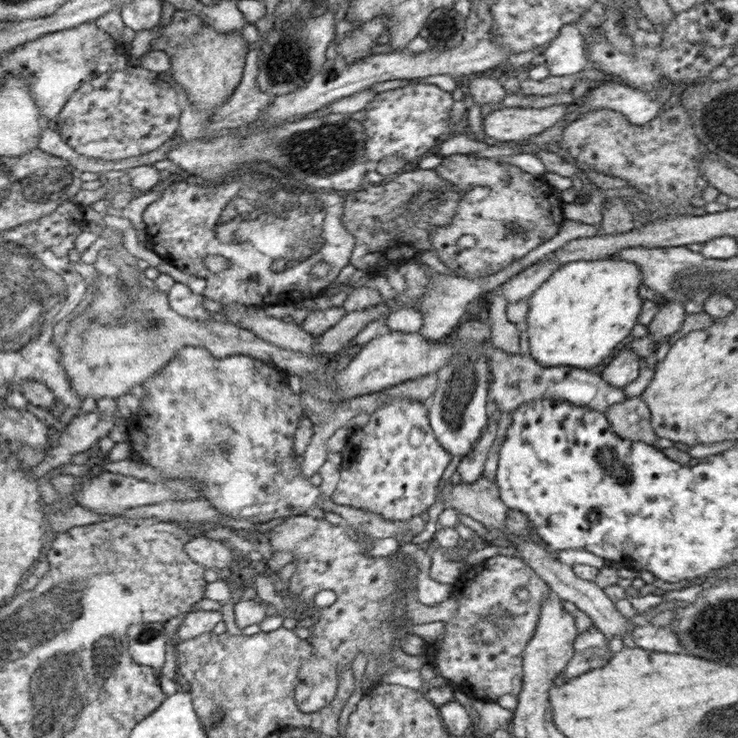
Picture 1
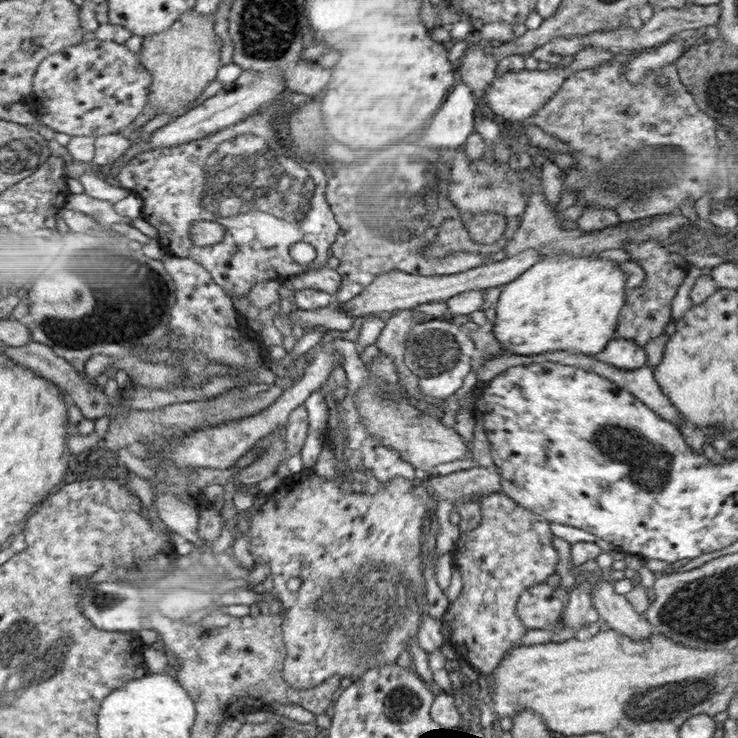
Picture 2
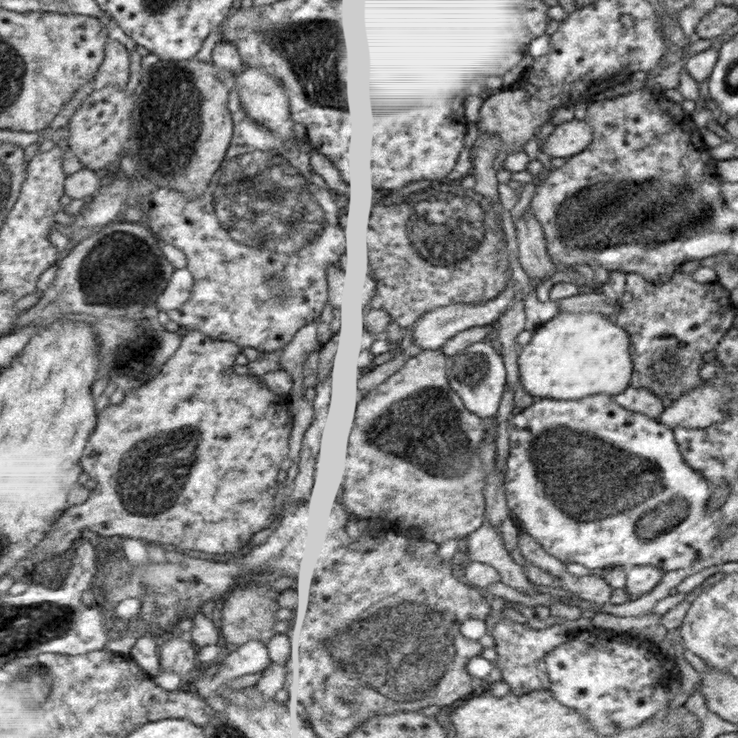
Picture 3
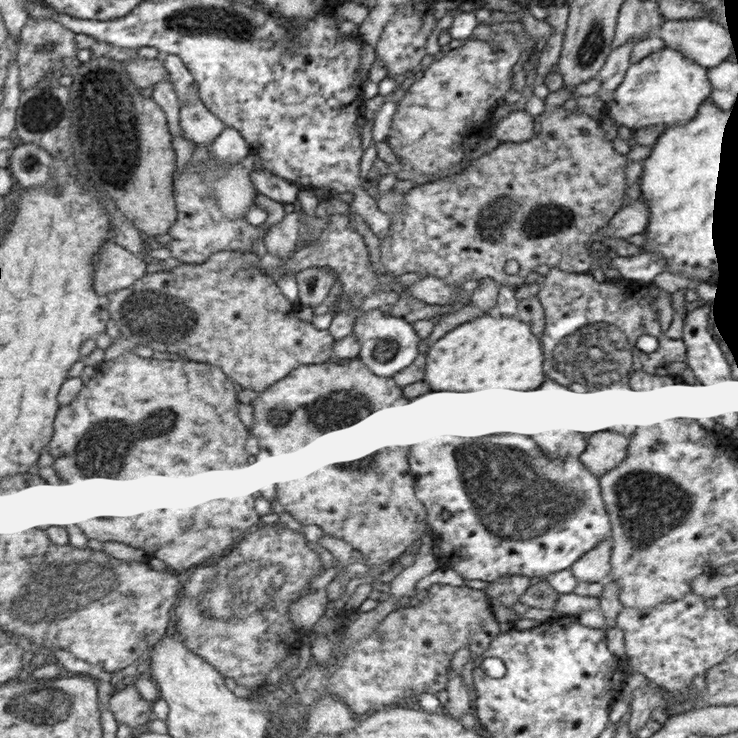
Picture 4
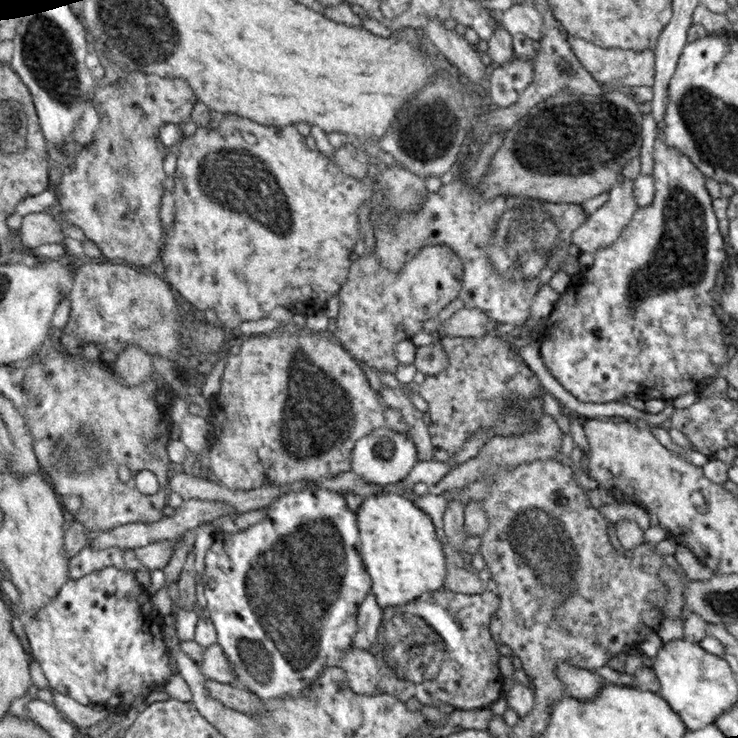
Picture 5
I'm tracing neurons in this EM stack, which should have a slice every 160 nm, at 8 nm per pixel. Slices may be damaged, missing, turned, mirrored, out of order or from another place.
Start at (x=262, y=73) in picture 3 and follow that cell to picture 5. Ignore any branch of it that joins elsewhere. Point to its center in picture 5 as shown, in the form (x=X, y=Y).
(x=603, y=228)

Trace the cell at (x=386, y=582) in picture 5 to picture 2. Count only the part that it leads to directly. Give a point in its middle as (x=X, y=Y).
(x=559, y=305)

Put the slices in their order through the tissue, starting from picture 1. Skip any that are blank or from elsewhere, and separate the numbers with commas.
1, 2, 3, 5, 4

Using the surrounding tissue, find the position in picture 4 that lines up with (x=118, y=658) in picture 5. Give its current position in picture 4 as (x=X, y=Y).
(x=569, y=673)

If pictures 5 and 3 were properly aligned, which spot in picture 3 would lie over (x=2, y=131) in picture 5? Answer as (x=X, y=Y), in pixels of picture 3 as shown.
(x=60, y=693)

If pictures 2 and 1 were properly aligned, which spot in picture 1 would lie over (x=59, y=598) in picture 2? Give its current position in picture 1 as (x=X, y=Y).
(x=89, y=631)

